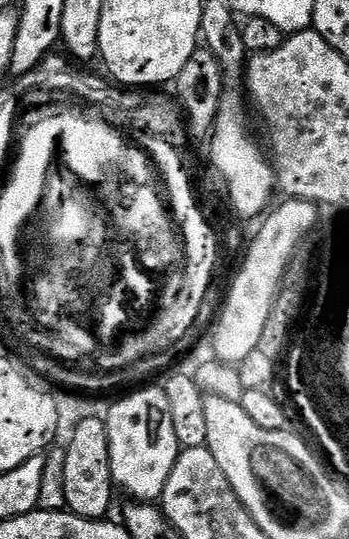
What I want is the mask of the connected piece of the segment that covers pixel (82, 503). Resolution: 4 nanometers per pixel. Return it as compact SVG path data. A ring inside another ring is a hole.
M86 416L70 432L70 444L65 445L64 498L66 508L85 520L101 520L107 515L114 500L116 485L112 478L112 466L108 454L108 430L105 419Z

